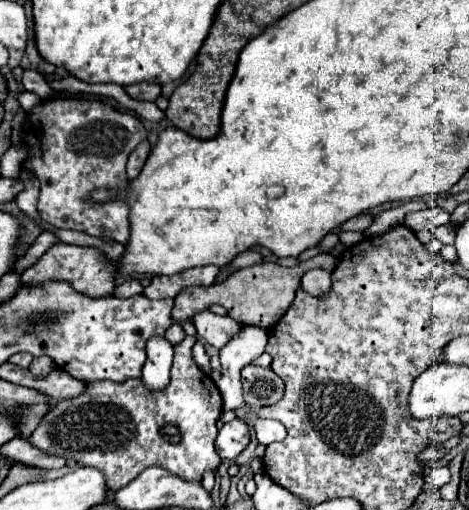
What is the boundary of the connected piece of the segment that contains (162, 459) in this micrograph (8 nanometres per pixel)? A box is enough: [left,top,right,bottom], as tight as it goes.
[30,337,222,493]

